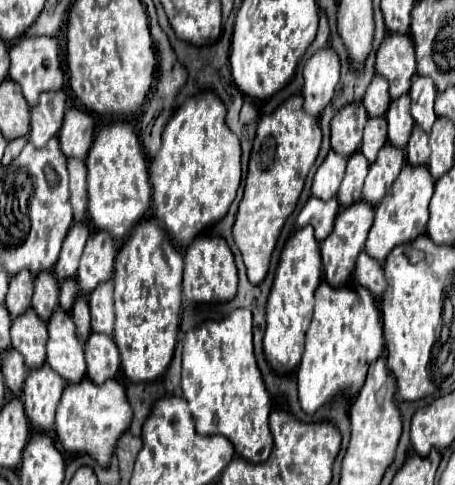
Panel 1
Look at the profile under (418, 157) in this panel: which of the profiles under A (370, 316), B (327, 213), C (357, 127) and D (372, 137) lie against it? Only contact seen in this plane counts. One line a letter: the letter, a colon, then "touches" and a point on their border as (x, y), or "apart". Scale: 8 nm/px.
A: apart
B: apart
C: apart
D: apart

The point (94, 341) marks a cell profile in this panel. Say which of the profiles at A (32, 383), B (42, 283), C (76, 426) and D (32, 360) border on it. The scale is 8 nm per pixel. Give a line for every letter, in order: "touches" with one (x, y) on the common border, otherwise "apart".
A: apart
B: apart
C: touches (97, 382)
D: apart

